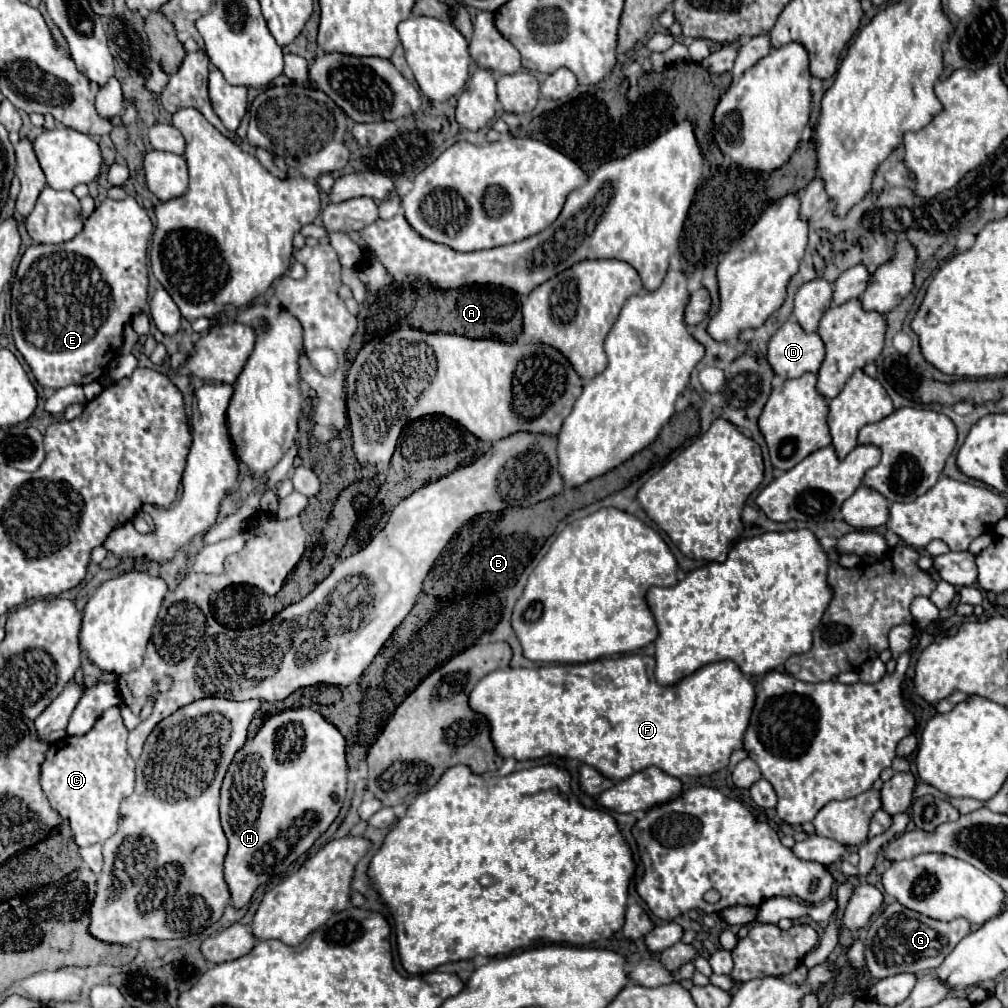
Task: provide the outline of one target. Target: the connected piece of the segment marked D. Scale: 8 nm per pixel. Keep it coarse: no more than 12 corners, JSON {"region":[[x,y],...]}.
{"region":[[785,321],[767,347],[781,379],[817,373],[817,333]]}

